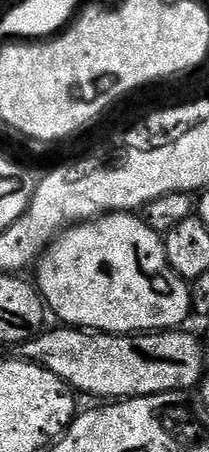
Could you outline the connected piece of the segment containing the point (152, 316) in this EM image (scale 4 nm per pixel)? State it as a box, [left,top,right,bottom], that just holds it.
[35,212,192,334]

